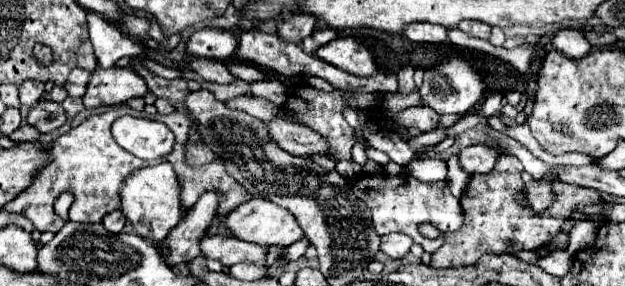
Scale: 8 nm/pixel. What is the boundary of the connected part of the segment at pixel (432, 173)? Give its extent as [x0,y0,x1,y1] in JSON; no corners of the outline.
[405,158,447,182]

